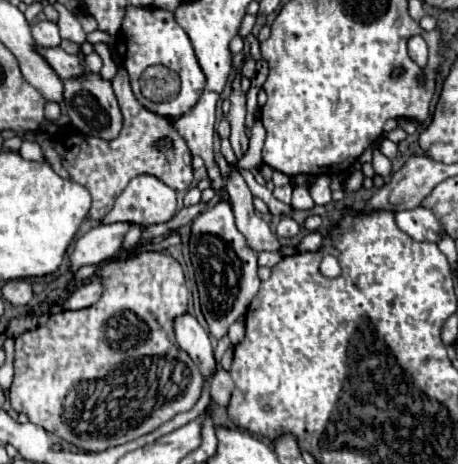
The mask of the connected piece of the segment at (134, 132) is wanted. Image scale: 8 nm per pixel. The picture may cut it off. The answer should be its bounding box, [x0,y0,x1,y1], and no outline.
[56,68,194,220]

